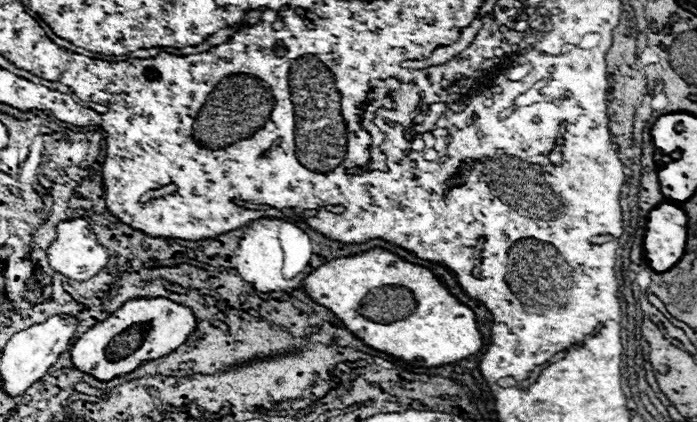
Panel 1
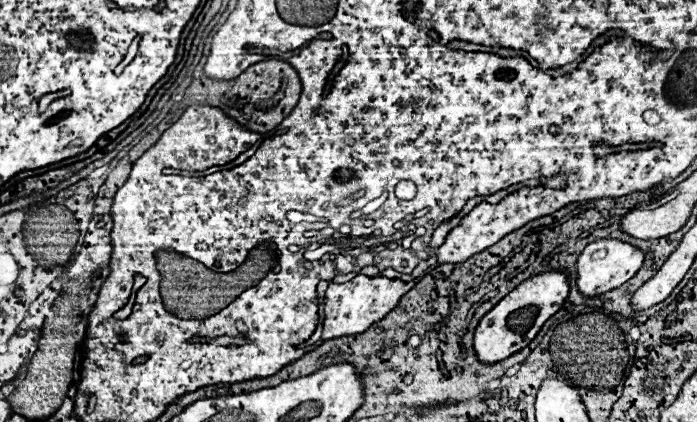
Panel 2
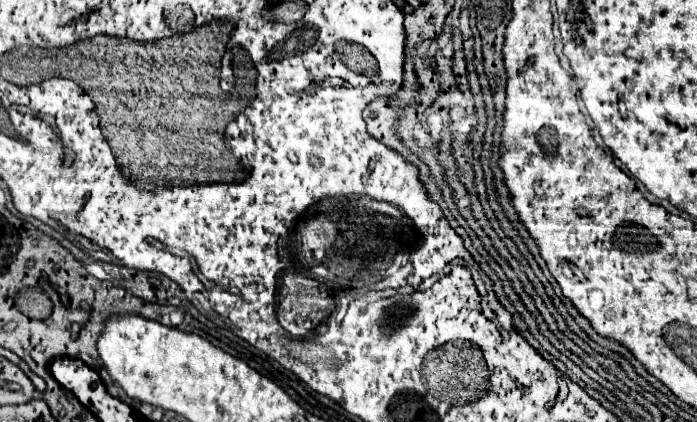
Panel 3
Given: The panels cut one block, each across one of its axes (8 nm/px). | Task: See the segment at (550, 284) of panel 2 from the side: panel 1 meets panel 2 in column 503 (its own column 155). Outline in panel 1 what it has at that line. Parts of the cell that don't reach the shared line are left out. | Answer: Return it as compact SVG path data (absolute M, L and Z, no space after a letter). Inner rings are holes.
M136 298L106 320L94 324L74 342L70 350L72 366L100 382L110 382L116 376L134 372L144 362L168 356L186 342L194 326L194 314L186 306L164 298Z

